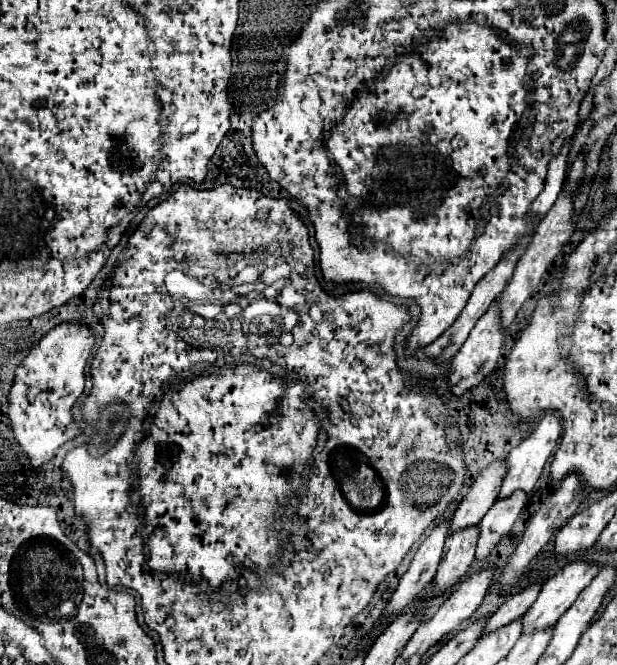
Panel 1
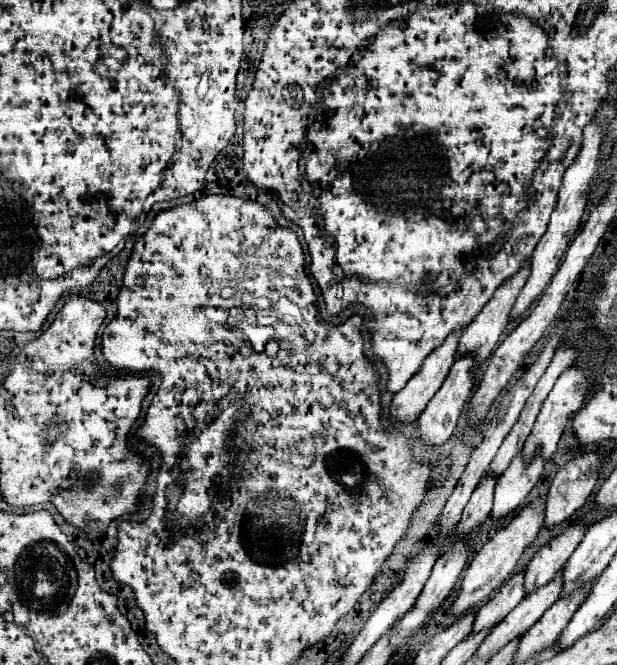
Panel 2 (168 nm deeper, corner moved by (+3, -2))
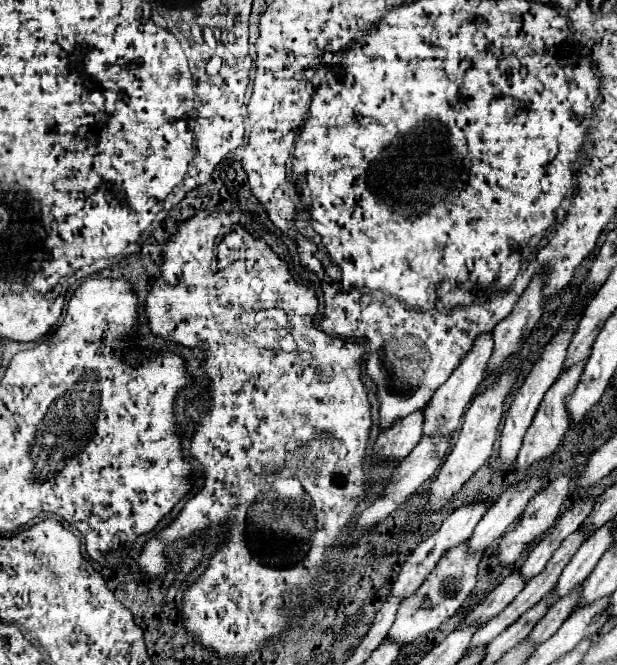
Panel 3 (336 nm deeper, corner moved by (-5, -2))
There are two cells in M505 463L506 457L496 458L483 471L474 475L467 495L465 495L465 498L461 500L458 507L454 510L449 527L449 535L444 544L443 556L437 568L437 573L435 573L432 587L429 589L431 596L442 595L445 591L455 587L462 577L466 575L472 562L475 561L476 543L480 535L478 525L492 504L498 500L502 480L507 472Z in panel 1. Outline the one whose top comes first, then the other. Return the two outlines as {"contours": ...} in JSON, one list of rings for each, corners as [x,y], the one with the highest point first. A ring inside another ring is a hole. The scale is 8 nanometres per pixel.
{"contours":[[[[506,457],[494,459],[483,471],[473,476],[467,495],[452,514],[449,535],[481,523],[492,504],[498,500],[502,480],[506,475]]],[[[467,526],[448,535],[444,544],[443,556],[435,573],[431,596],[439,596],[451,590],[466,575],[475,561],[476,543],[480,535],[479,526]]]]}

